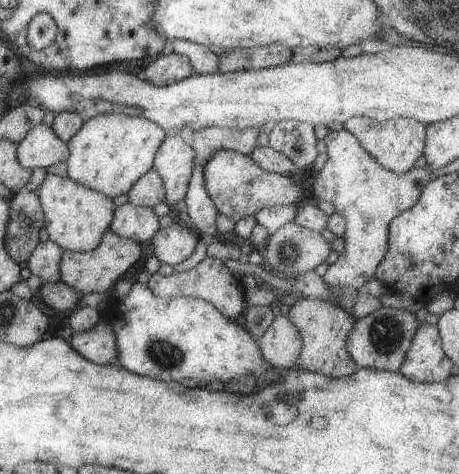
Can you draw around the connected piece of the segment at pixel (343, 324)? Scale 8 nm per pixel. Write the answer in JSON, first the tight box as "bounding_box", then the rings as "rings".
{"bounding_box":[288,297,357,378],"rings":[[[301,297],[289,307],[288,317],[302,338],[302,347],[294,364],[297,368],[337,378],[353,374],[357,366],[345,346],[345,337],[355,322],[349,311],[336,307],[329,301]]]}

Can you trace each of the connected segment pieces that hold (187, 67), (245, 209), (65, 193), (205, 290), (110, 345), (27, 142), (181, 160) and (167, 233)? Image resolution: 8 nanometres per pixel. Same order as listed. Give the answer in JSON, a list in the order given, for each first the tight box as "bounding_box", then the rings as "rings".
[{"bounding_box":[139,51,195,87],"rings":[[[170,51],[153,60],[145,66],[144,72],[141,70],[139,76],[156,87],[180,81],[185,77],[195,74],[189,59],[186,56],[178,55]]]},{"bounding_box":[202,149,301,222],"rings":[[[227,149],[216,150],[205,159],[202,181],[219,214],[224,214],[233,222],[245,215],[253,215],[263,207],[293,205],[301,198],[301,188],[291,176],[264,171],[250,156]]]},{"bounding_box":[35,173,116,253],"rings":[[[46,173],[35,194],[41,205],[48,240],[63,251],[84,253],[93,250],[101,235],[109,228],[116,207],[108,196],[85,188],[67,176],[60,177],[51,173]]]},{"bounding_box":[147,257,247,320],"rings":[[[205,257],[193,268],[182,273],[172,272],[169,275],[161,275],[157,271],[150,274],[147,286],[149,290],[158,297],[167,298],[173,295],[185,295],[194,299],[203,299],[210,302],[225,318],[235,320],[241,310],[247,307],[244,291],[245,288],[237,275],[232,274],[224,261],[213,257]]]},{"bounding_box":[67,317,117,364],"rings":[[[102,317],[93,328],[71,333],[67,342],[79,356],[95,364],[115,364],[117,362],[114,332],[111,325]]]},{"bounding_box":[16,123,68,170],"rings":[[[43,123],[30,128],[16,146],[17,162],[29,170],[66,162],[68,154],[66,143],[61,142],[53,129]]]},{"bounding_box":[152,134,194,205],"rings":[[[167,134],[158,146],[152,167],[161,177],[167,205],[184,200],[194,169],[194,150],[178,134]]]},{"bounding_box":[150,222,198,267],"rings":[[[177,222],[165,228],[158,228],[150,238],[153,245],[152,255],[160,264],[171,264],[174,267],[193,252],[198,237],[195,230],[179,226]]]}]

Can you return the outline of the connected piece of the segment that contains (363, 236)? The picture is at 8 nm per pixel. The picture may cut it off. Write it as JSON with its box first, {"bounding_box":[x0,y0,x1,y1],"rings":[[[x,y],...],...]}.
{"bounding_box":[311,128,432,290],"rings":[[[344,128],[328,131],[322,140],[327,160],[315,176],[311,192],[320,201],[329,202],[335,214],[345,221],[343,252],[327,267],[322,280],[331,288],[358,290],[367,280],[374,278],[376,266],[385,256],[389,221],[417,202],[422,188],[432,176],[425,166],[411,167],[400,175],[382,167]]]}

